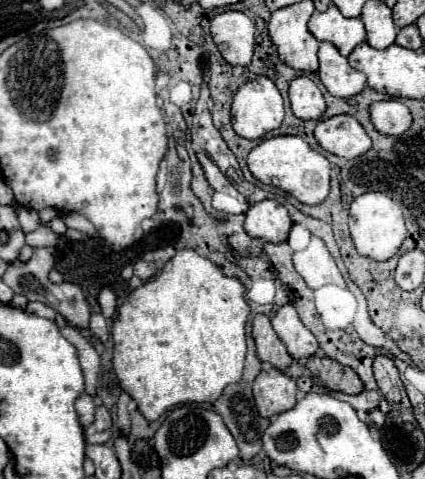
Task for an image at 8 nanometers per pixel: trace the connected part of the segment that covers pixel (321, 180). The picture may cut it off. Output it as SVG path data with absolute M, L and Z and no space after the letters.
M279 135L261 141L247 157L249 171L253 177L265 185L273 185L293 195L301 203L317 205L329 195L329 173L331 163L325 155L315 151L303 137L299 135Z

